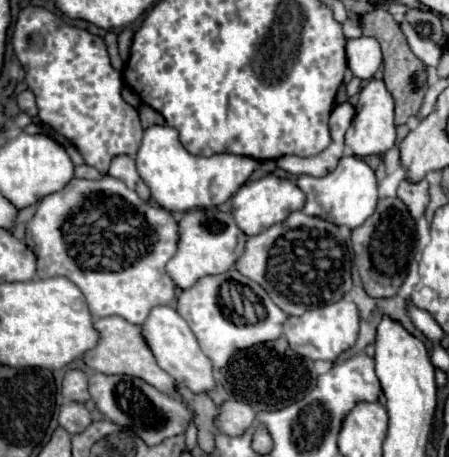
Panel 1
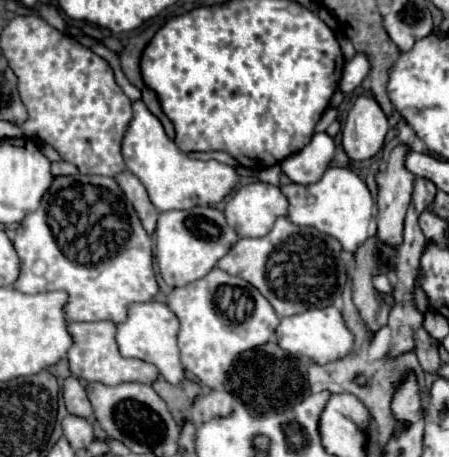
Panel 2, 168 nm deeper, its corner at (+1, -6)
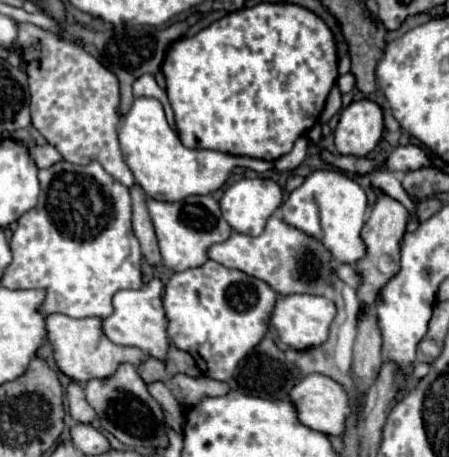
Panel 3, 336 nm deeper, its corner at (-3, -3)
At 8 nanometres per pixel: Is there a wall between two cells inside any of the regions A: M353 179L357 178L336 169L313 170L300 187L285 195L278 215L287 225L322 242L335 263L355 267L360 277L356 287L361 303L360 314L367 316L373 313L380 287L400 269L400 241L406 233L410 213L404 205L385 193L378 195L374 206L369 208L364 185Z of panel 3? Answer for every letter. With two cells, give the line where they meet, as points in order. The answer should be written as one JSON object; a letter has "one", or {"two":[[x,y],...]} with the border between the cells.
{"A":{"two":[[370,208],[360,231],[364,254],[353,265]]}}

